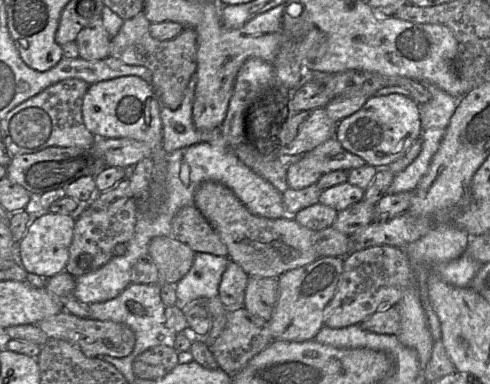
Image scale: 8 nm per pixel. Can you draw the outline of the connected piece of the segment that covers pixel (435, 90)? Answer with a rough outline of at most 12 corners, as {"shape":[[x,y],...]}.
{"shape":[[422,84],[431,99],[419,105],[422,132],[446,129],[459,99]]}

